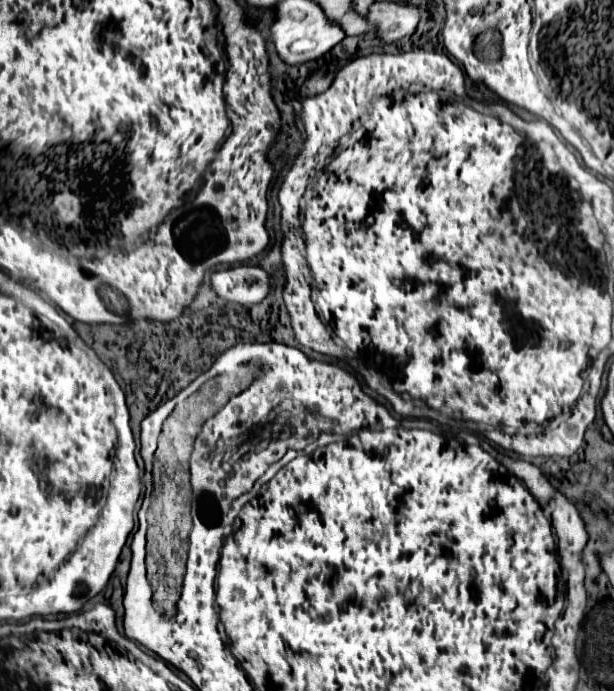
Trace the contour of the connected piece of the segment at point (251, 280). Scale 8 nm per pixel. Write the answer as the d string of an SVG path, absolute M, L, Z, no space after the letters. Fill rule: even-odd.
M236 264L212 274L210 290L232 304L258 304L266 298L270 284L262 268L252 264Z

